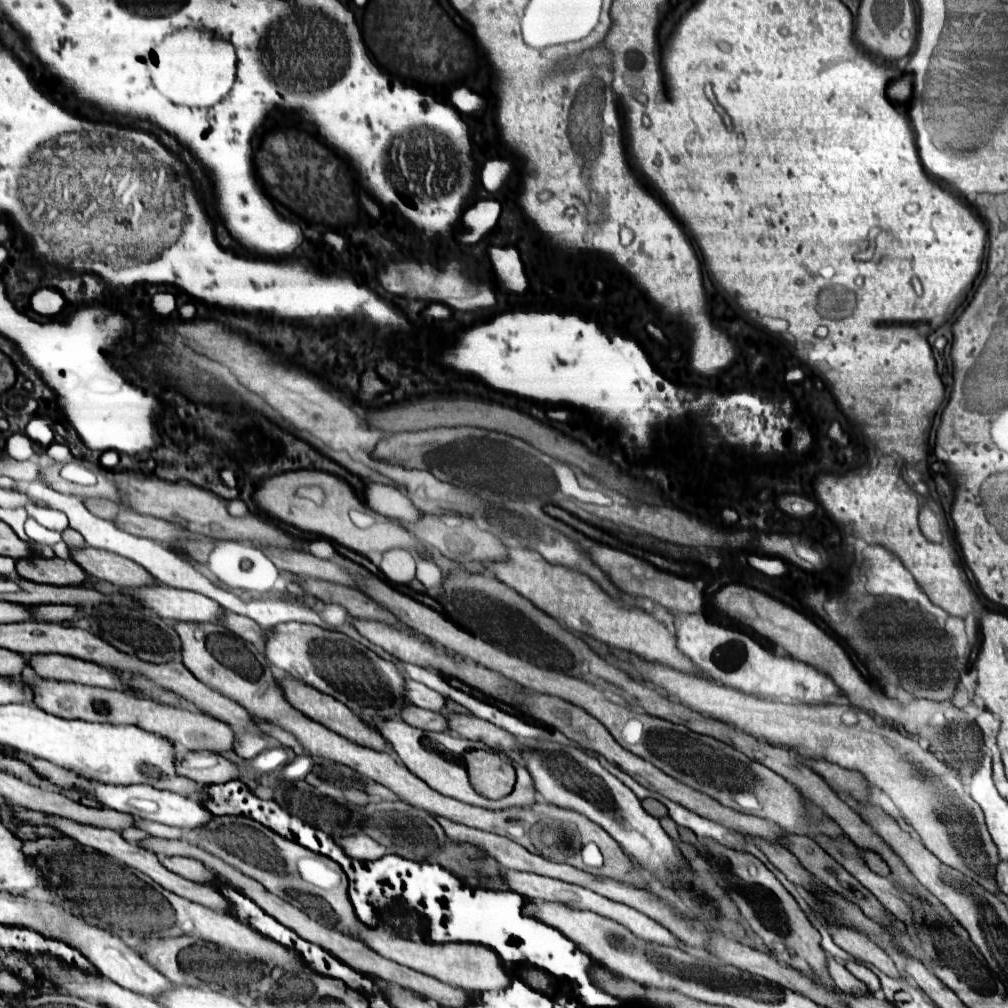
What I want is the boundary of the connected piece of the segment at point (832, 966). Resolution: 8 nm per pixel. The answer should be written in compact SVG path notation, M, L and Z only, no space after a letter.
M828 958L828 974L832 978L832 982L836 984L836 988L842 988L844 992L854 992L854 994L866 994L868 988L854 978L844 964L838 964L834 958Z

